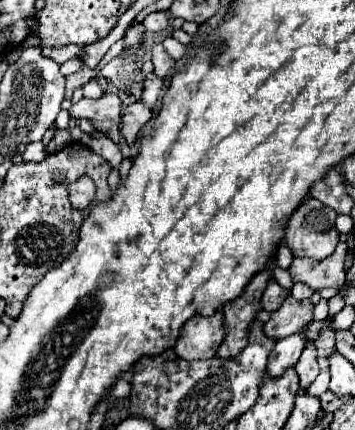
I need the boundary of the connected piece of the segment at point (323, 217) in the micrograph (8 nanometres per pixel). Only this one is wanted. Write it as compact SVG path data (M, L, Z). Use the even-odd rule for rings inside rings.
M308 197L292 213L286 227L286 243L294 257L326 259L338 245L338 231L334 227L336 211Z

